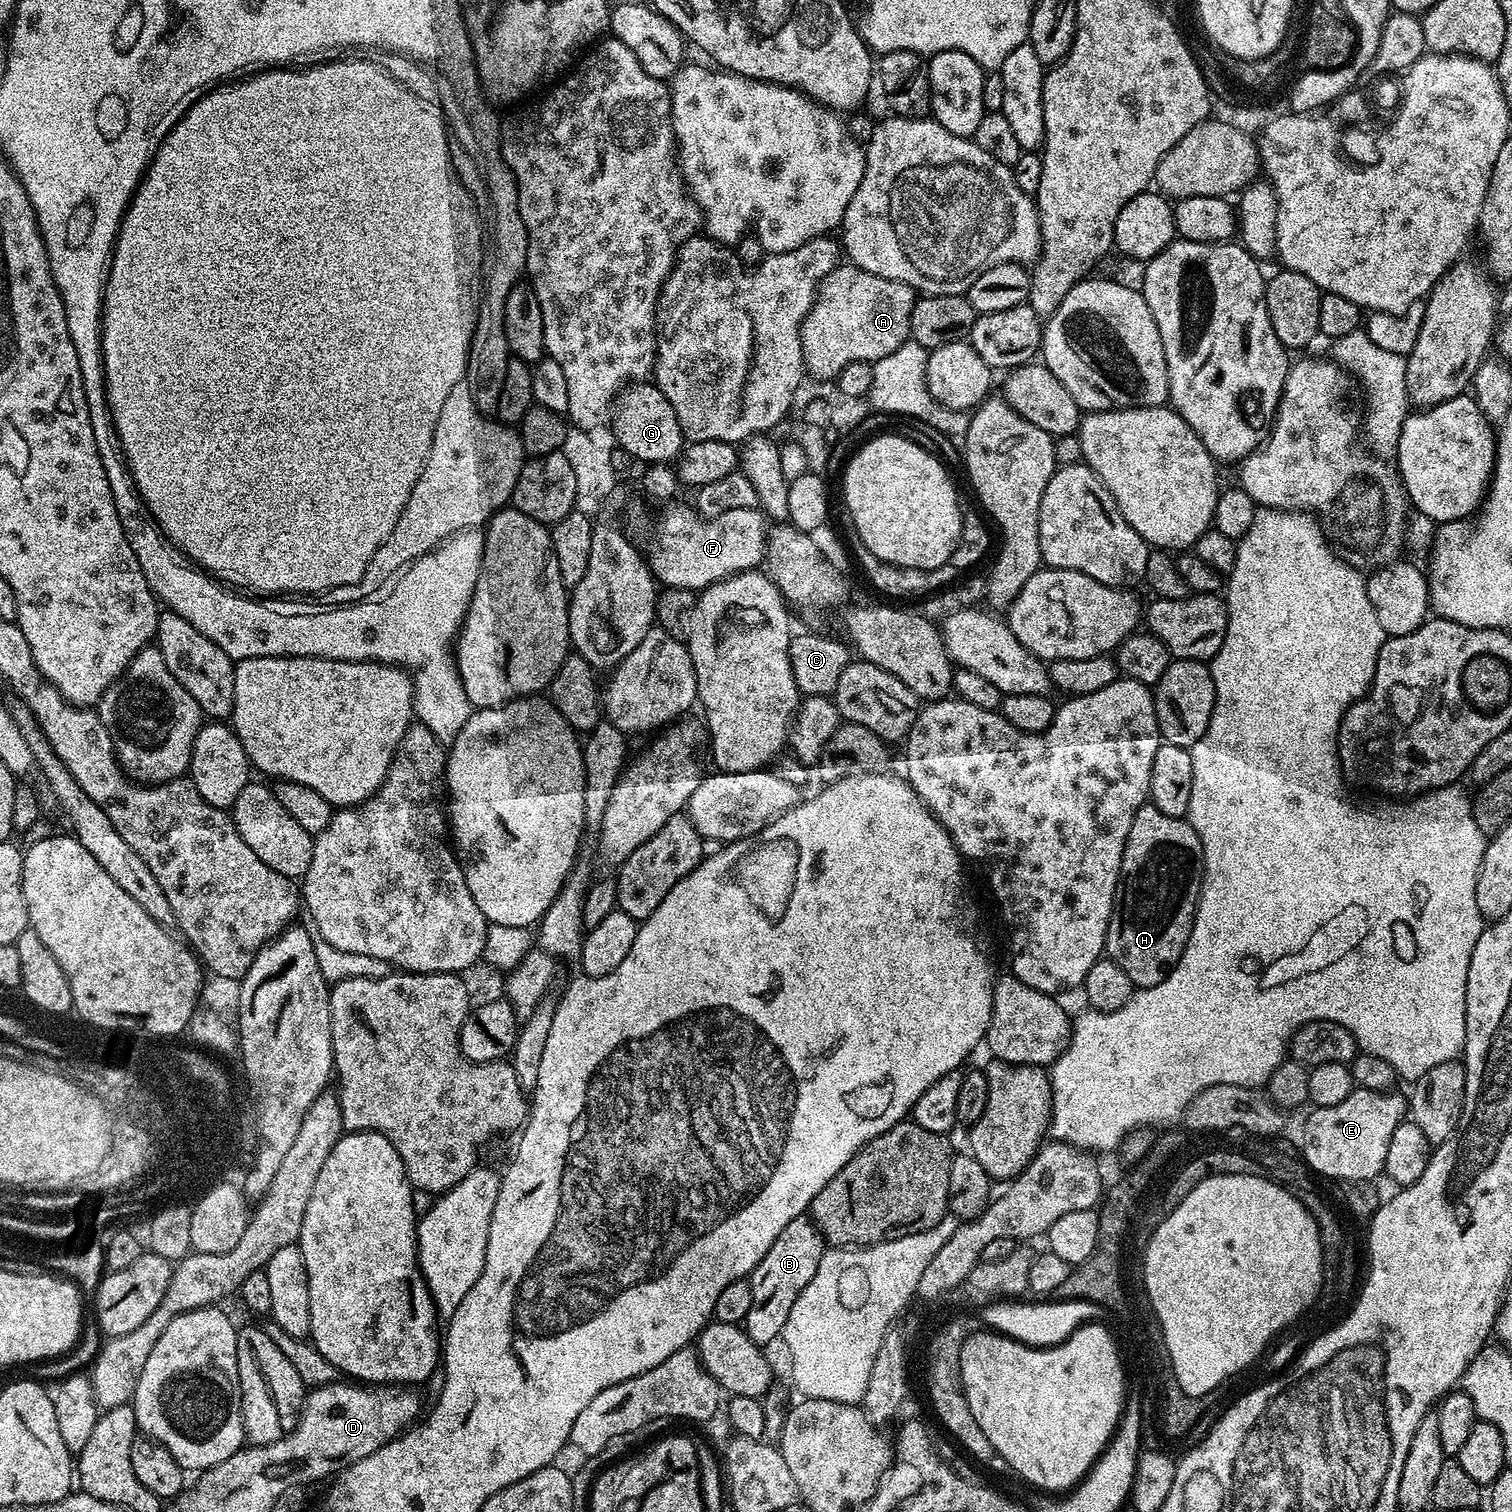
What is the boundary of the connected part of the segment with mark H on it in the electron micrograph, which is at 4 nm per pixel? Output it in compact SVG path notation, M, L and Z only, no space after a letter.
M1151 802L1143 804L1138 814L1134 814L1134 822L1130 822L1130 834L1126 838L1122 854L1120 883L1116 885L1116 901L1104 943L1107 959L1122 966L1122 970L1130 974L1130 982L1136 988L1149 988L1162 982L1178 962L1190 938L1203 878L1204 851L1194 826L1187 819L1162 814L1162 810L1158 810Z

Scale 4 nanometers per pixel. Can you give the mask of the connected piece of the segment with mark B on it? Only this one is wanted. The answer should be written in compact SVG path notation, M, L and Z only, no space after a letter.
M807 1215L794 1218L794 1222L790 1222L782 1234L778 1234L774 1246L766 1250L766 1258L758 1262L750 1277L750 1295L754 1298L750 1302L750 1314L746 1314L742 1327L753 1342L767 1346L781 1339L786 1318L790 1318L790 1309L794 1307L798 1294L806 1290L810 1278L818 1274L818 1262L822 1262L825 1251L824 1235Z

